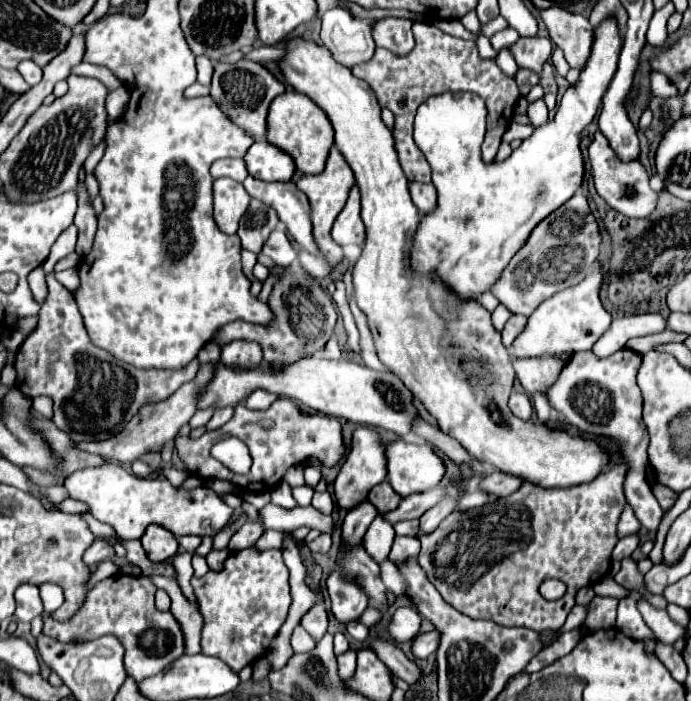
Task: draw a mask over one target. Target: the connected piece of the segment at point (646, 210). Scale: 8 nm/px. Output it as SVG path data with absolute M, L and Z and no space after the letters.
M596 131L594 139L588 147L588 159L590 159L590 171L592 171L592 179L594 179L594 187L598 191L598 195L616 211L620 211L626 217L644 217L650 215L656 207L656 193L650 189L648 185L648 173L642 167L640 161L632 161L632 163L620 163L620 159L616 159L616 153L612 151L612 147L608 145L608 139Z

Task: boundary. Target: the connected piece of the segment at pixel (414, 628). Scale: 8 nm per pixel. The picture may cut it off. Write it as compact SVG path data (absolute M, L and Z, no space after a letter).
M400 607L388 625L390 637L398 643L412 641L416 637L418 629L420 629L420 615L412 607Z

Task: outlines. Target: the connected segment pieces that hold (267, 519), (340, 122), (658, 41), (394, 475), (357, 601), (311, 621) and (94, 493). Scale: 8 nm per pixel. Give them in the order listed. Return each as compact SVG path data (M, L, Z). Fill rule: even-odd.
M270 503L260 513L262 513L266 529L276 529L276 531L294 531L294 529L306 525L308 529L316 529L316 531L332 535L334 527L336 527L330 515L316 511L312 505L282 509L282 507L276 507Z
M302 37L288 39L286 53L278 61L278 69L282 71L288 85L308 95L314 103L318 103L320 109L326 111L328 119L336 129L336 147L354 171L356 185L362 193L362 221L366 225L366 245L352 273L354 297L368 319L368 327L372 331L380 361L402 379L402 383L414 393L414 397L422 401L426 411L438 421L440 429L446 435L454 437L480 463L496 465L500 471L520 475L526 481L536 483L540 487L580 485L600 475L602 469L608 465L608 457L594 441L570 437L566 431L556 431L546 425L528 423L516 419L510 413L508 395L514 383L514 367L506 347L500 341L500 333L494 329L490 321L490 313L476 299L462 299L444 281L432 279L430 275L422 273L416 275L412 269L408 269L408 263L404 263L406 257L410 259L406 241L410 231L414 231L416 225L420 225L420 213L410 199L408 179L404 177L402 167L398 163L392 131L384 125L380 117L380 105L368 83L356 79L348 67L342 67L338 61L334 61L326 47L316 45L314 41L306 41ZM464 357L478 359L482 367L492 375L492 383L488 383L488 379L472 383L468 377L458 377L456 371L460 369Z
M668 1L662 9L654 11L652 19L650 19L650 29L648 29L648 43L652 47L662 47L666 43L666 37L668 37L668 31L666 31L666 21L668 17L674 13L674 3Z
M394 441L386 449L388 457L388 481L398 495L408 497L412 493L424 493L436 487L444 473L444 461L434 453L432 445Z
M334 571L326 581L330 599L332 599L332 611L338 621L348 623L352 619L358 619L366 609L366 595L358 585L346 583L338 571Z
M316 605L312 607L304 617L302 617L302 623L300 623L310 635L314 635L316 639L320 639L324 633L326 633L326 627L328 627L328 613L324 609L324 605Z
M104 463L98 469L76 471L76 475L66 479L66 489L72 499L88 503L92 515L96 515L98 521L114 527L122 539L140 539L146 527L152 523L162 525L176 537L214 537L230 523L234 513L232 507L228 507L214 491L208 491L206 487L196 487L192 491L176 489L166 479L140 479L112 463Z

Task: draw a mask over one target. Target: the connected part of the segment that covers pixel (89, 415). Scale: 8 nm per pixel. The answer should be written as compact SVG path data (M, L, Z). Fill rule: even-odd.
M46 275L46 281L48 297L38 313L36 331L26 337L16 353L16 387L30 399L38 395L50 397L54 401L52 421L74 441L92 439L92 427L96 433L122 431L140 407L168 399L172 391L196 377L200 367L198 359L180 371L138 369L94 347L84 331L74 295L54 275Z

